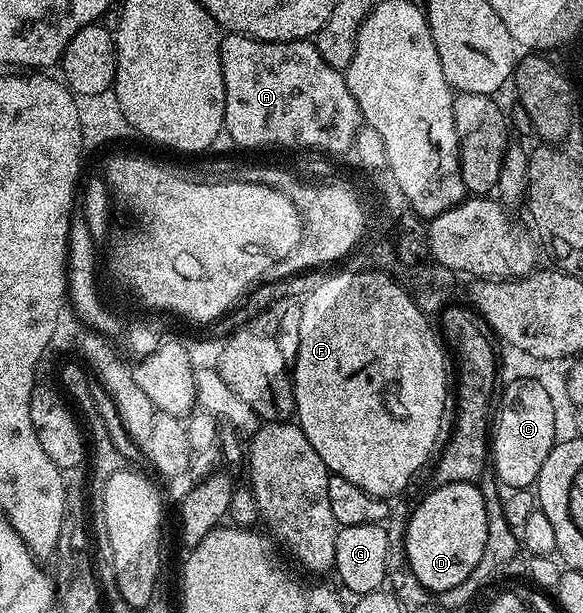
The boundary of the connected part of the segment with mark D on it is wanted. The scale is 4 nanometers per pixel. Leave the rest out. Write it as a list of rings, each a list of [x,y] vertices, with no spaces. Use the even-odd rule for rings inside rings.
[[[451,482],[437,485],[412,506],[406,528],[405,551],[415,579],[434,595],[440,595],[470,580],[473,572],[486,560],[487,507],[474,482]]]

